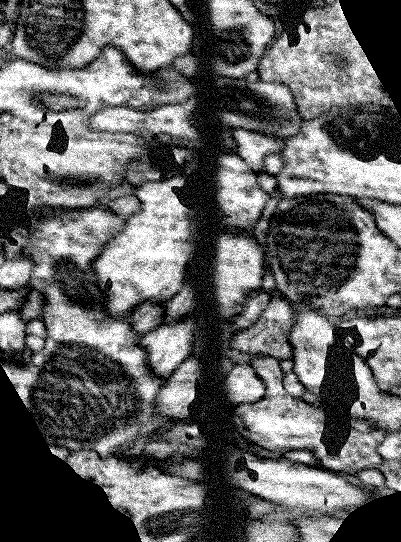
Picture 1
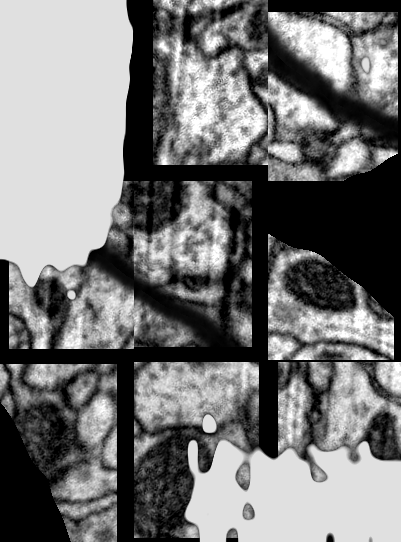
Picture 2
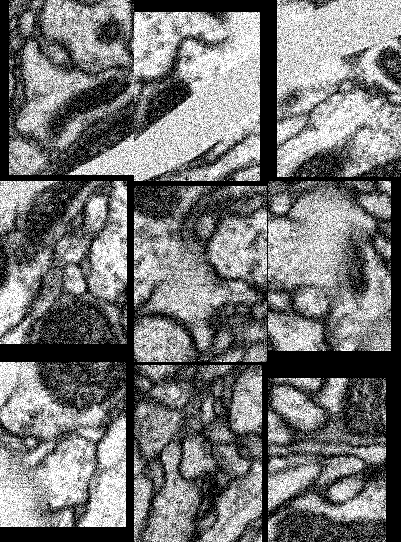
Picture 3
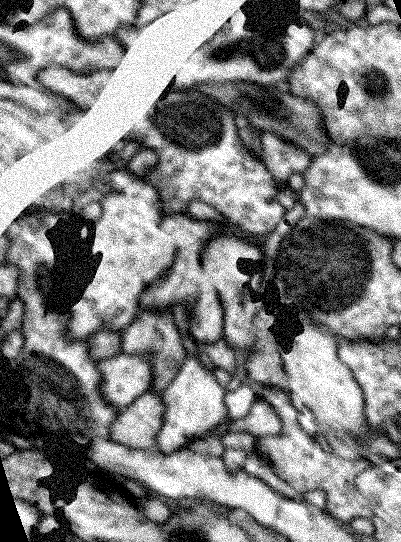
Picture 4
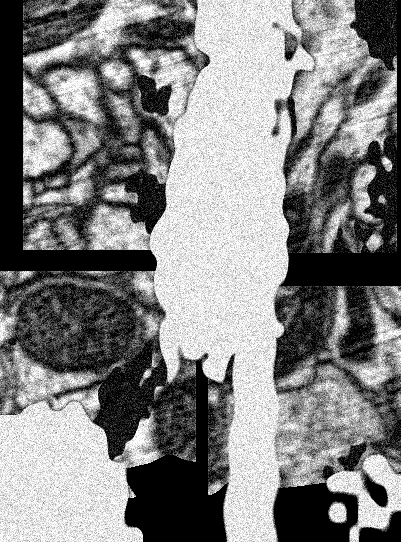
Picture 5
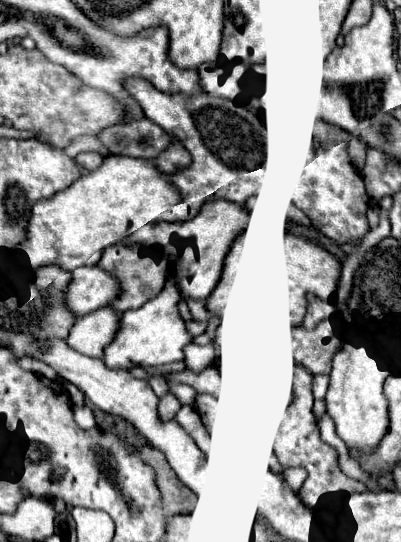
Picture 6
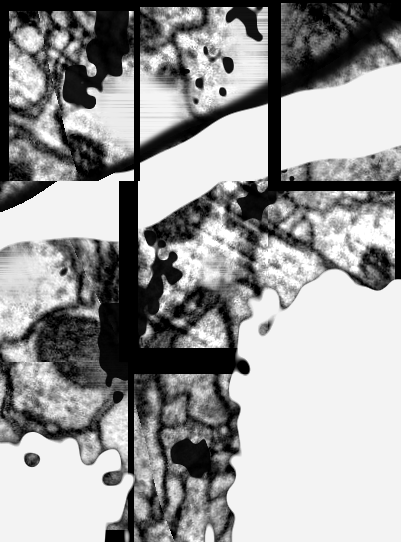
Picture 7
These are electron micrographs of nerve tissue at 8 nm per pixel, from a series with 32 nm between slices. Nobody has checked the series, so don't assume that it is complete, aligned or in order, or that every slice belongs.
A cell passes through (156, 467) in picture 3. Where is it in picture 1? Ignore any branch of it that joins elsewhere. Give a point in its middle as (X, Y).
(292, 384)

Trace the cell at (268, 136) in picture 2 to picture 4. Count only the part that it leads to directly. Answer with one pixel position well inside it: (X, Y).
(234, 461)

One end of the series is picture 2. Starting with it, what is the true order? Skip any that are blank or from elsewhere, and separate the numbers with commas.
2, 7, 6, 4, 1, 5, 3

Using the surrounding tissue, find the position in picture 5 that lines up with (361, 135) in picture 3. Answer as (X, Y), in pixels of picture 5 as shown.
(318, 24)

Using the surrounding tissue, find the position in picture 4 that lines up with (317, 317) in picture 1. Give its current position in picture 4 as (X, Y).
(316, 333)

